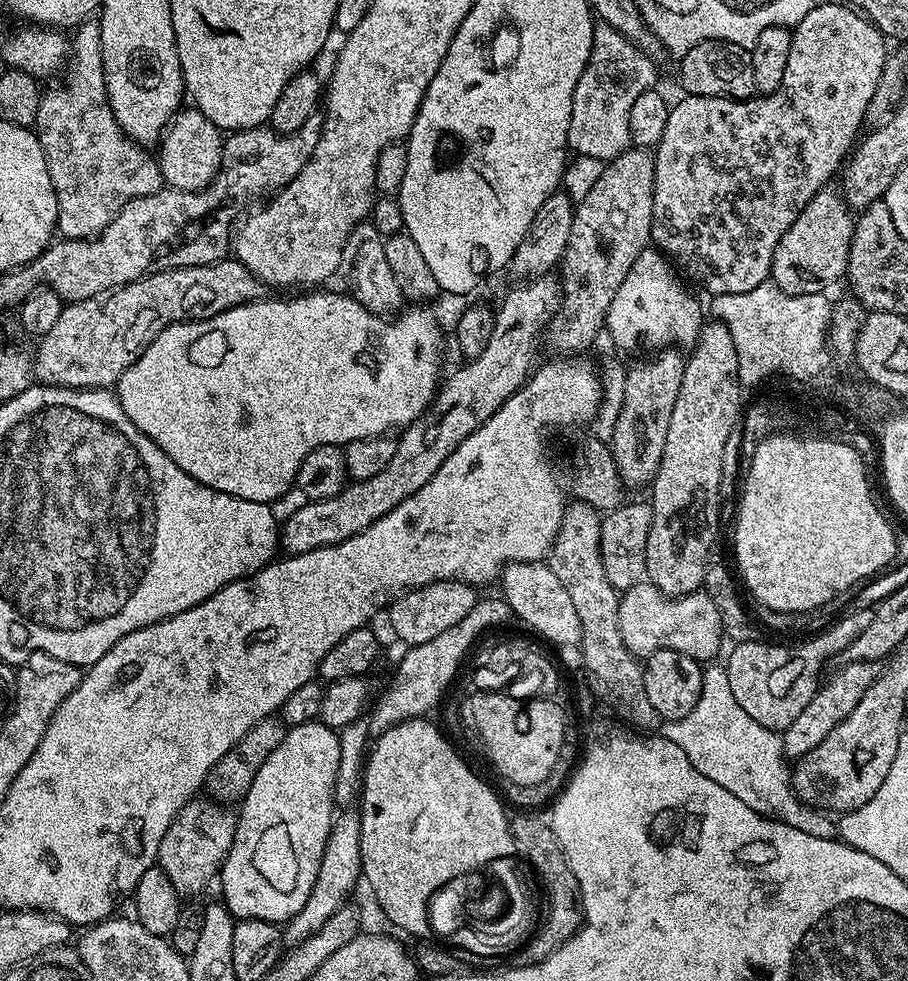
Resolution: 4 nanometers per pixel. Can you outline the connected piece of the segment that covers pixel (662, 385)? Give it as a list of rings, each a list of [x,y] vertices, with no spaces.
[[[669,346],[657,351],[649,360],[627,369],[625,397],[621,413],[614,426],[610,443],[618,474],[629,489],[639,484],[651,485],[658,466],[662,462],[662,450],[666,447],[666,433],[670,431],[670,414],[674,414],[674,402],[678,402],[678,389],[682,387],[682,374],[686,356],[681,349]]]

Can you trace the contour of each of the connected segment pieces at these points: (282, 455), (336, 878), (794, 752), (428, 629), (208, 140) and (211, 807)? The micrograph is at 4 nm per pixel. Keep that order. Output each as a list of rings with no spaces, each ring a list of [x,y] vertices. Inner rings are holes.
[[[308,290],[305,291],[308,292],[305,296],[296,296],[293,300],[255,300],[234,306],[222,314],[214,314],[214,318],[171,324],[166,330],[162,330],[162,334],[158,334],[158,338],[154,338],[154,342],[150,342],[150,346],[146,346],[142,355],[120,375],[120,380],[114,385],[114,395],[120,401],[126,418],[130,418],[130,422],[134,422],[134,426],[138,426],[138,430],[142,430],[146,438],[154,441],[168,455],[170,462],[174,462],[174,466],[190,474],[190,478],[194,478],[202,486],[210,486],[234,498],[246,498],[246,502],[269,505],[295,485],[298,466],[302,466],[302,458],[306,458],[310,450],[318,446],[343,446],[355,440],[383,436],[391,433],[391,428],[403,430],[419,416],[425,415],[431,409],[432,401],[436,399],[436,393],[442,384],[440,328],[428,306],[408,306],[399,313],[398,318],[389,318],[371,312],[343,291],[320,291],[324,290]]]
[[[352,810],[341,811],[344,813],[342,813],[341,816],[339,813],[339,815],[337,815],[335,819],[333,819],[332,829],[330,830],[330,838],[326,838],[326,850],[322,854],[322,862],[318,866],[318,878],[314,878],[314,886],[310,890],[310,898],[306,898],[306,906],[302,906],[302,910],[298,910],[298,914],[294,914],[294,918],[290,921],[287,921],[286,927],[283,929],[283,932],[282,932],[283,939],[287,941],[289,945],[300,944],[301,942],[303,942],[308,937],[308,935],[310,935],[310,933],[312,933],[314,930],[318,930],[324,922],[328,921],[330,916],[334,914],[337,910],[339,910],[339,908],[345,907],[347,900],[344,900],[344,899],[347,898],[348,891],[350,891],[351,888],[354,887],[356,883],[358,882],[361,883],[361,880],[362,880],[362,846],[360,845],[360,818],[359,818],[359,815],[357,815],[355,811],[352,811],[352,812],[348,812],[348,811],[352,811]]]
[[[848,662],[843,666],[845,668],[838,669],[828,682],[826,680],[817,687],[806,710],[802,710],[802,714],[798,714],[798,718],[794,718],[794,722],[790,722],[790,726],[784,729],[782,735],[785,757],[799,758],[810,754],[810,750],[814,750],[814,746],[818,746],[818,742],[822,742],[826,734],[830,734],[830,730],[834,730],[834,726],[838,726],[838,722],[842,722],[846,714],[850,714],[850,710],[854,710],[854,706],[858,706],[862,694],[870,690],[878,675],[877,665],[872,662]]]
[[[439,580],[427,584],[425,588],[414,588],[402,596],[397,596],[387,609],[386,615],[392,623],[392,632],[404,643],[404,646],[430,642],[430,638],[438,638],[442,630],[450,630],[450,626],[458,626],[470,610],[474,610],[478,599],[477,589],[460,580]]]
[[[194,106],[185,107],[177,112],[172,117],[172,122],[168,125],[158,145],[158,163],[160,172],[164,175],[165,185],[170,188],[177,188],[178,190],[186,190],[187,192],[202,192],[204,187],[216,177],[217,172],[220,170],[221,143],[221,129],[216,128],[214,122],[210,122]]]
[[[193,798],[170,822],[156,855],[158,867],[174,882],[181,898],[196,896],[208,883],[217,879],[220,865],[228,857],[236,833],[237,813],[231,807],[217,804],[211,798]]]

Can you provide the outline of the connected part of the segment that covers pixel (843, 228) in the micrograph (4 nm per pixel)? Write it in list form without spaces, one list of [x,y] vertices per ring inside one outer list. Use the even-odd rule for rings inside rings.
[[[828,186],[821,188],[818,194],[814,194],[814,198],[810,198],[810,202],[806,202],[802,214],[798,214],[798,218],[794,218],[794,226],[790,226],[790,230],[786,230],[786,234],[782,234],[780,245],[774,250],[770,280],[785,291],[786,294],[808,295],[815,292],[823,293],[828,290],[828,287],[835,280],[843,281],[845,279],[848,271],[850,242],[854,238],[856,216],[853,209],[848,207],[848,202],[843,195],[839,191],[831,192],[830,189],[831,187]]]

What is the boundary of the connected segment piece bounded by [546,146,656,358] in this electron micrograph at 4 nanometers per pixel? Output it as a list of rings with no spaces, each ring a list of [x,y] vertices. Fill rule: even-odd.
[[[631,146],[603,165],[597,182],[581,201],[575,203],[570,242],[564,251],[564,259],[558,265],[558,272],[564,283],[562,299],[556,315],[546,328],[546,340],[548,336],[553,350],[556,351],[553,353],[557,357],[572,358],[577,354],[587,353],[584,351],[602,336],[606,328],[610,302],[614,302],[614,294],[618,294],[622,278],[630,274],[630,266],[634,266],[638,254],[642,254],[642,250],[646,250],[652,244],[655,165],[655,155],[649,149]]]

